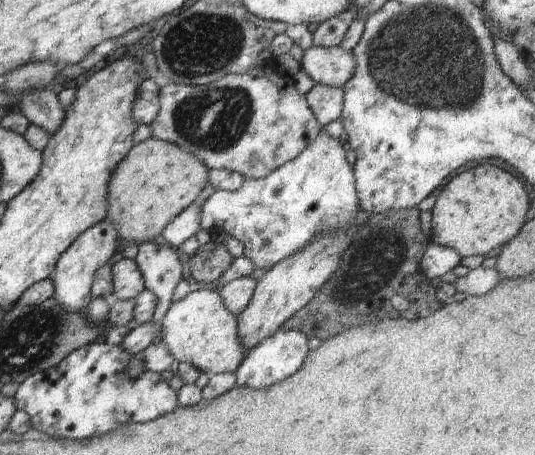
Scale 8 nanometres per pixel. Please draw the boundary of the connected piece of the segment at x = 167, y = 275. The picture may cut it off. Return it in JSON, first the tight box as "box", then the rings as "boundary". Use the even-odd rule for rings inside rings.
{"box":[134,240,184,321],"boundary":[[[152,240],[138,244],[134,262],[142,273],[145,288],[159,300],[151,321],[162,321],[170,308],[172,293],[184,274],[180,258],[168,244]]]}

